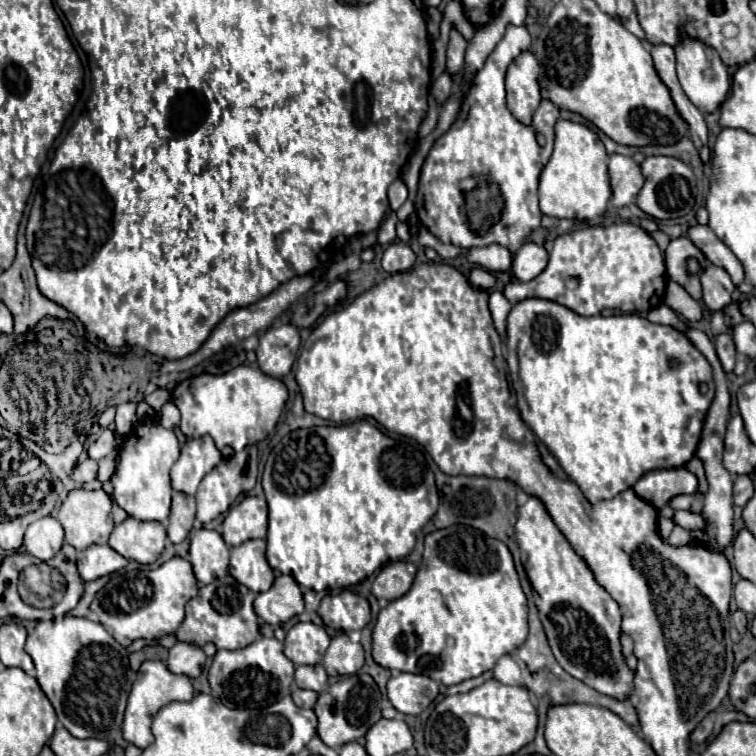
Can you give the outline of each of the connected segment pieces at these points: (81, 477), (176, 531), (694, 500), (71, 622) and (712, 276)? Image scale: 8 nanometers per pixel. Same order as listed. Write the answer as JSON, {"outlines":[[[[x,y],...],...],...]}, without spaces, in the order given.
{"outlines":[[[[85,459],[83,463],[79,463],[73,471],[73,481],[77,483],[87,483],[87,481],[93,481],[97,477],[97,461],[93,459]]],[[[175,491],[167,523],[167,537],[173,543],[181,543],[183,539],[187,539],[189,531],[193,529],[193,523],[195,523],[195,499]]],[[[693,493],[691,495],[679,495],[676,498],[674,497],[669,502],[670,507],[676,510],[688,510],[690,508],[695,508],[699,506],[699,503],[702,503],[703,496],[699,493]]],[[[71,615],[39,621],[27,637],[25,651],[35,663],[37,683],[51,701],[57,719],[73,737],[105,739],[121,749],[129,745],[121,735],[121,723],[135,673],[129,667],[127,649],[101,623]]],[[[709,265],[701,275],[701,285],[703,285],[703,303],[707,305],[709,311],[721,311],[731,303],[735,285],[725,269]]]]}

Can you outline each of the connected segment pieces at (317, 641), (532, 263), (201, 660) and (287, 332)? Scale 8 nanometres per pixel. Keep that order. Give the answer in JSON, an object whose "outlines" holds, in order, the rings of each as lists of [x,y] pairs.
{"outlines":[[[[297,623],[287,631],[285,637],[285,655],[295,665],[313,665],[321,663],[327,647],[329,647],[329,635],[325,627],[319,627],[315,623]]],[[[525,243],[515,255],[511,265],[511,275],[525,283],[535,279],[547,267],[547,251],[535,243]]],[[[177,643],[169,649],[169,659],[167,659],[167,669],[177,675],[185,675],[189,679],[195,679],[201,675],[203,665],[205,665],[205,653],[199,647],[187,645],[187,643]]],[[[285,323],[281,327],[269,327],[261,337],[259,337],[259,347],[257,347],[257,363],[259,369],[265,375],[271,377],[285,377],[295,361],[295,355],[299,349],[299,333],[293,325]]]]}

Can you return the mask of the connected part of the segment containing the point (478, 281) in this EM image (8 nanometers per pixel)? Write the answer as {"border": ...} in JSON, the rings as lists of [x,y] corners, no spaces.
{"border":[[[475,267],[475,269],[471,271],[469,281],[471,281],[475,287],[485,289],[485,291],[489,291],[491,287],[495,287],[495,283],[497,283],[497,279],[495,279],[495,275],[493,275],[491,271],[485,271],[485,269],[479,269],[479,267]]]}

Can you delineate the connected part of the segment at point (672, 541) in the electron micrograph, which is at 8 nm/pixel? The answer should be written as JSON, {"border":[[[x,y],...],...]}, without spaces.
{"border":[[[675,525],[675,529],[671,531],[671,537],[667,539],[667,543],[669,543],[671,547],[683,547],[683,545],[687,545],[687,543],[689,543],[689,531]]]}

